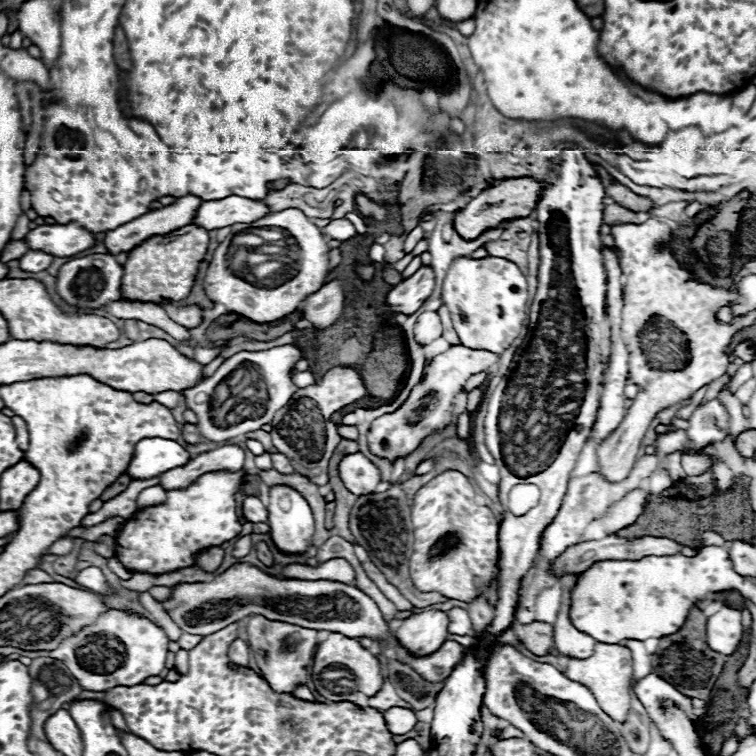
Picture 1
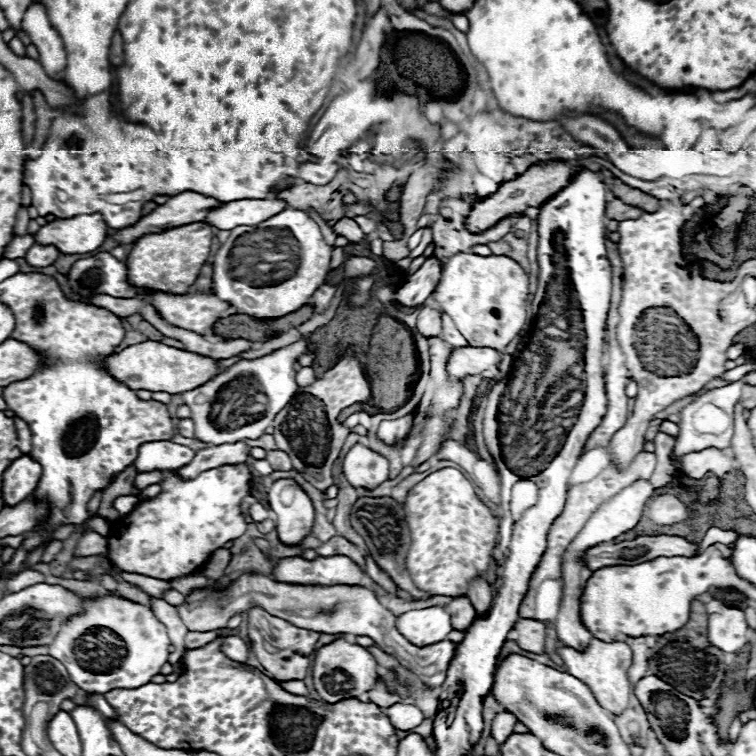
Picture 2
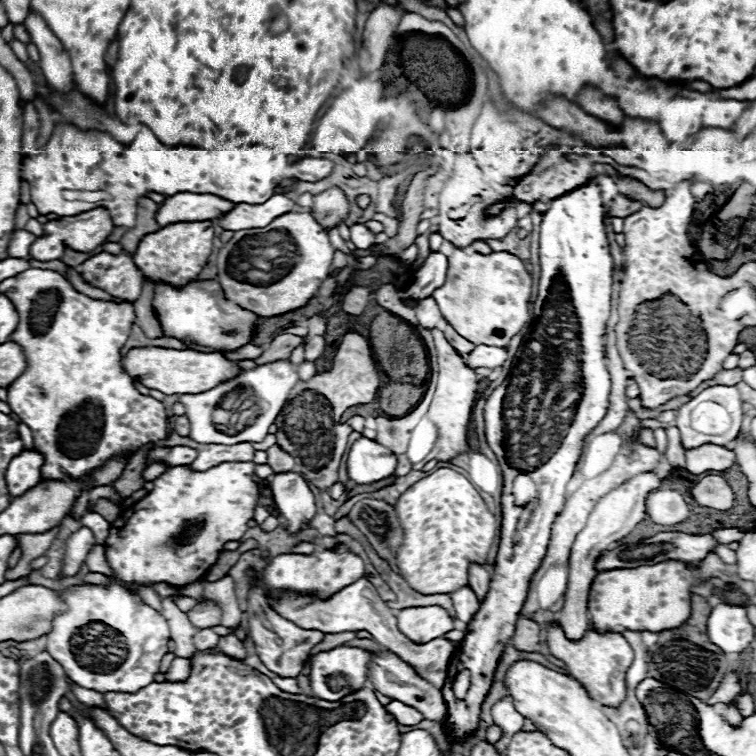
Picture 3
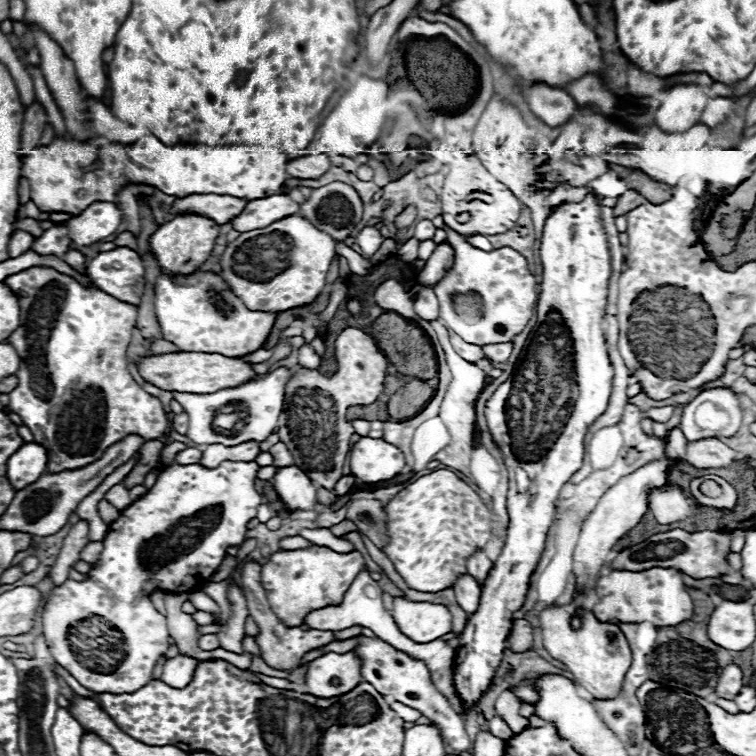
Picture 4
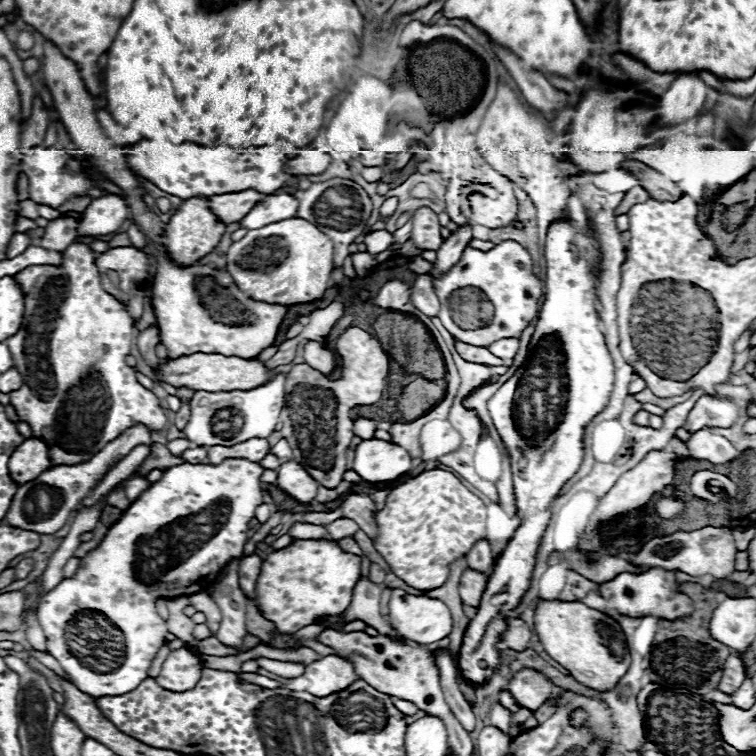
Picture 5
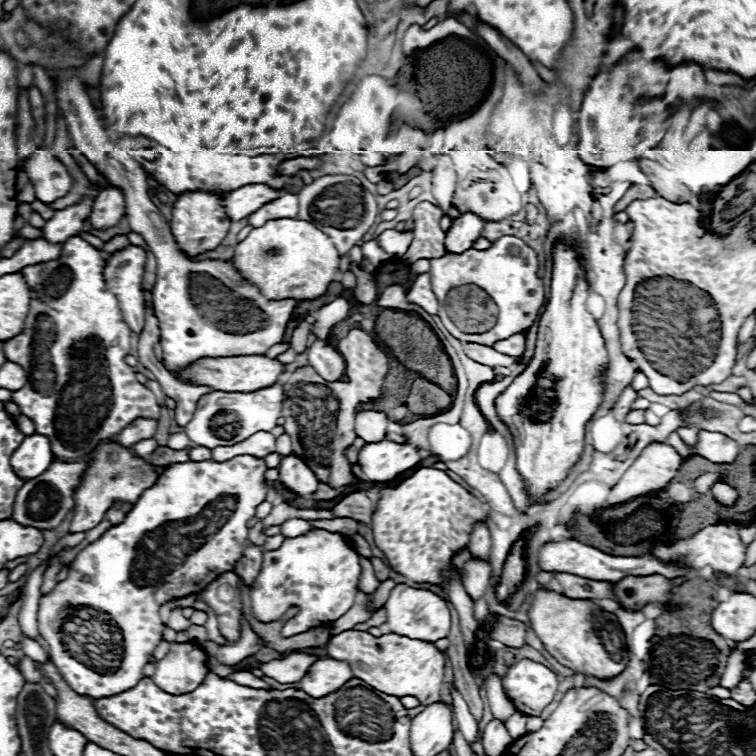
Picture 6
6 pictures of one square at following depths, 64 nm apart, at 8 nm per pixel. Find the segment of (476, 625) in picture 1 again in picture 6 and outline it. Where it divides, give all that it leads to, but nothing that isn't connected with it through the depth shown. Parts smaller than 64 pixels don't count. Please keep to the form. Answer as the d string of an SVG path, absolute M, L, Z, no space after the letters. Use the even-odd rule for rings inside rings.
M476 522L476 528L472 530L472 538L468 544L472 556L482 556L484 560L488 560L490 556L490 530L486 524Z

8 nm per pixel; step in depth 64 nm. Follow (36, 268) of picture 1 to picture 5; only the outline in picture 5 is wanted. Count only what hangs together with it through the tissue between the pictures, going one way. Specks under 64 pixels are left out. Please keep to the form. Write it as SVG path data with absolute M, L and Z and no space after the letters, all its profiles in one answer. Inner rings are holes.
M60 214L58 218L50 220L48 226L44 228L44 236L42 236L40 244L44 248L62 252L78 236L78 230L76 228L78 228L78 220L76 218L66 216L66 214Z

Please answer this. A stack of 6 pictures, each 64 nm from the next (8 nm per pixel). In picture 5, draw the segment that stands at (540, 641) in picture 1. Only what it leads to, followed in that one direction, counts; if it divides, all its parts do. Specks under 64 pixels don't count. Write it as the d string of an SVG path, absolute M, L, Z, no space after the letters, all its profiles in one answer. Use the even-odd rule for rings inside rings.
M508 618L506 620L506 632L502 634L502 642L508 646L508 648L512 648L512 650L526 650L530 644L530 636L532 636L532 632L530 632L530 628L526 626L526 622L524 620L520 620L520 618Z

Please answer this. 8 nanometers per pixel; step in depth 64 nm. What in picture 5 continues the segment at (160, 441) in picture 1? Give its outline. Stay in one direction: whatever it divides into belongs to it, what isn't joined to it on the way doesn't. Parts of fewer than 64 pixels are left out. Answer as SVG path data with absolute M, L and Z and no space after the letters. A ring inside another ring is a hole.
M196 446L196 448L184 450L184 452L182 452L182 458L184 458L184 460L190 460L190 464L202 464L202 462L206 462L208 452L206 452L206 448Z

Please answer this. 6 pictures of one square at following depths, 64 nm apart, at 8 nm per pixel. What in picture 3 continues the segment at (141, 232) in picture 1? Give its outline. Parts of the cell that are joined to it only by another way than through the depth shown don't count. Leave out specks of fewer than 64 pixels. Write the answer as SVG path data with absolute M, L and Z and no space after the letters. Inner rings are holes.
M180 192L166 200L166 204L156 214L156 220L160 228L186 220L216 220L226 212L230 212L234 206L236 202L230 202L214 194Z

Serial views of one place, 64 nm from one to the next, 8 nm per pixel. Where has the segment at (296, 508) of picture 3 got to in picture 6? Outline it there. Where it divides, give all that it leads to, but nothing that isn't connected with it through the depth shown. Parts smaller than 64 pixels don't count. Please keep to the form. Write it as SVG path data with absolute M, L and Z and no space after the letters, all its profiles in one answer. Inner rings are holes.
M296 454L284 456L278 470L280 470L280 482L286 488L290 488L292 492L296 492L300 496L308 496L308 494L316 492L318 478L300 456L296 456Z

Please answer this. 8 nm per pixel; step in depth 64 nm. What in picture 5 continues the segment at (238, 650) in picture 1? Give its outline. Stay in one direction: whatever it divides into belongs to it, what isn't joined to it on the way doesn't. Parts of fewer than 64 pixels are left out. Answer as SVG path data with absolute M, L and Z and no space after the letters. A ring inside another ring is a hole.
M236 562L226 570L222 580L214 582L206 594L218 604L222 612L222 622L216 638L224 646L240 648L244 634L246 634L246 596L238 584L238 572Z

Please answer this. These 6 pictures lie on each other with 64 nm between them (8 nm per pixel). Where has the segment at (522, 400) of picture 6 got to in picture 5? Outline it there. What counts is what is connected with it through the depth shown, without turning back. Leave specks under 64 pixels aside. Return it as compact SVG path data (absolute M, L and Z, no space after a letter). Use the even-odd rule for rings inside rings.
M572 220L554 222L546 236L546 298L540 308L540 316L536 322L536 332L530 342L530 352L526 364L512 376L514 392L510 394L508 382L488 400L488 412L492 416L492 422L496 430L500 432L508 454L512 458L512 474L514 474L514 494L518 502L518 516L520 526L514 532L512 540L504 548L502 556L496 560L494 574L488 580L486 592L482 596L478 614L470 620L470 626L464 636L464 644L460 650L460 670L466 680L472 684L484 684L496 664L498 664L498 650L496 642L500 642L500 634L506 630L506 616L510 610L514 610L524 596L526 588L530 586L530 576L534 570L534 554L538 550L540 538L548 526L550 520L550 504L558 496L560 488L574 476L574 472L580 468L584 458L584 428L586 424L604 410L610 398L610 388L614 382L614 364L608 354L606 342L602 332L598 330L598 318L594 312L594 280L590 278L590 270L594 270L594 264L598 262L598 242L594 238L594 232L588 232L586 236L578 234Z

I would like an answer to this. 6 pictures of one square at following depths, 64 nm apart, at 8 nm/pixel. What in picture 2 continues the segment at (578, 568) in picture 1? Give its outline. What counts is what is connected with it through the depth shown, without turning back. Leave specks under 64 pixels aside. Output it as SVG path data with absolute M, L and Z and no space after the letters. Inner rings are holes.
M640 536L630 542L610 542L600 544L598 548L590 548L586 552L586 566L590 570L598 570L604 566L626 564L634 566L646 560L654 560L660 556L694 556L700 544L688 542L682 536Z

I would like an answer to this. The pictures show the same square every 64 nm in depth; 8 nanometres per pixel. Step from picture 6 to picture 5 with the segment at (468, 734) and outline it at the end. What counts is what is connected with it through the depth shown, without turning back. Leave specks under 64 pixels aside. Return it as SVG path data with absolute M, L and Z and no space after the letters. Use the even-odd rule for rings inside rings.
M434 648L432 652L436 654L436 660L438 660L438 668L440 668L440 676L442 676L442 692L444 692L446 702L448 702L452 714L456 716L456 720L468 732L472 732L474 726L476 726L476 718L474 718L474 712L472 712L470 704L466 702L466 698L462 696L462 692L458 688L456 668L452 664L452 658L446 650L440 650L440 648Z

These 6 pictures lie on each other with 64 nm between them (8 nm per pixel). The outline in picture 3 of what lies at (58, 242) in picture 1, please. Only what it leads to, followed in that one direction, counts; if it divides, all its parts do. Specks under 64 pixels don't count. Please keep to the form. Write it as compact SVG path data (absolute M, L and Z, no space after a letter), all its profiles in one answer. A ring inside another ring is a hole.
M94 208L78 216L62 216L44 224L44 234L54 232L66 240L66 246L78 252L92 252L96 246L104 244L114 230L112 216L106 208Z

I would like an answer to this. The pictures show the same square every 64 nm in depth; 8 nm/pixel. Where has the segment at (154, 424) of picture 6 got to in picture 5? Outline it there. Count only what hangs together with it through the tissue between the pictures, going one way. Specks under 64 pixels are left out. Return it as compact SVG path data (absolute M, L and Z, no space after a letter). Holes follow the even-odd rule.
M134 424L132 428L122 432L118 438L114 438L102 452L98 452L88 462L72 464L72 466L52 466L52 468L48 468L46 472L42 472L42 476L38 476L32 482L26 482L26 484L22 484L18 488L18 492L14 494L14 500L10 504L10 510L8 510L6 518L4 518L6 524L18 524L18 528L30 528L32 532L38 532L38 534L54 534L56 530L60 530L66 524L70 512L82 502L84 496L88 496L88 492L96 486L100 476L106 474L108 464L118 462L134 446L148 444L148 440L150 440L148 426Z

